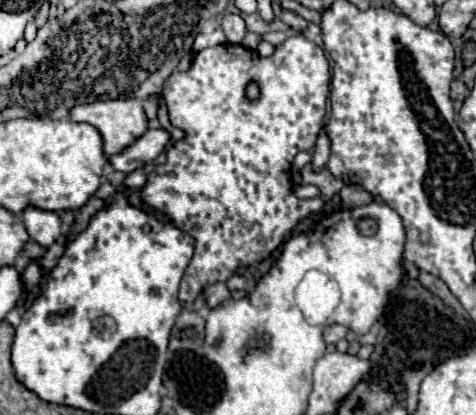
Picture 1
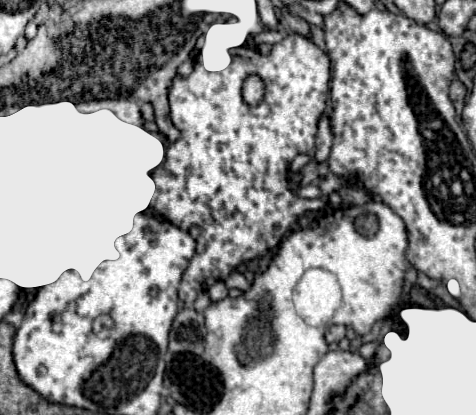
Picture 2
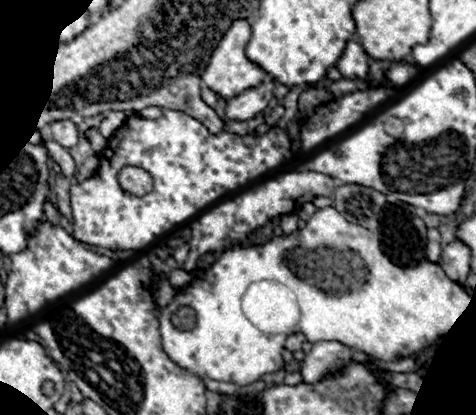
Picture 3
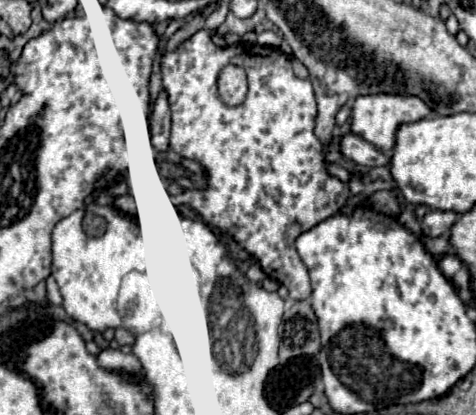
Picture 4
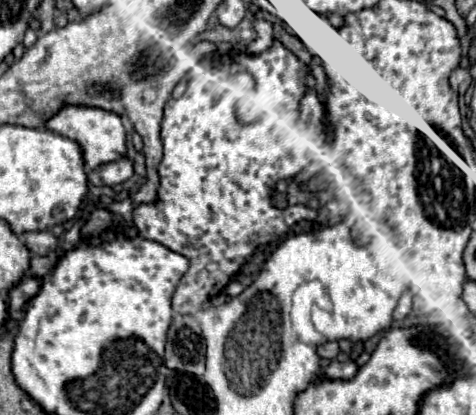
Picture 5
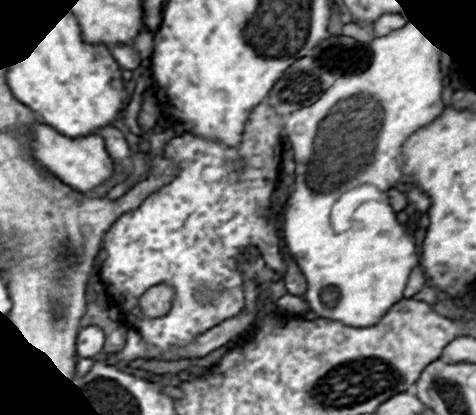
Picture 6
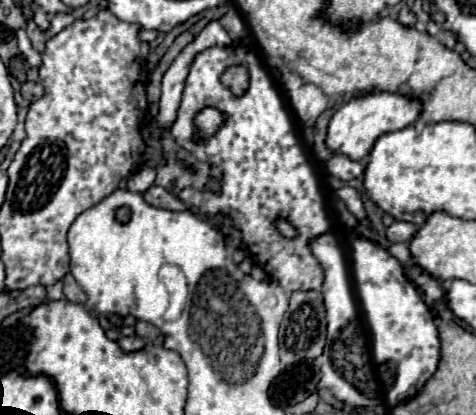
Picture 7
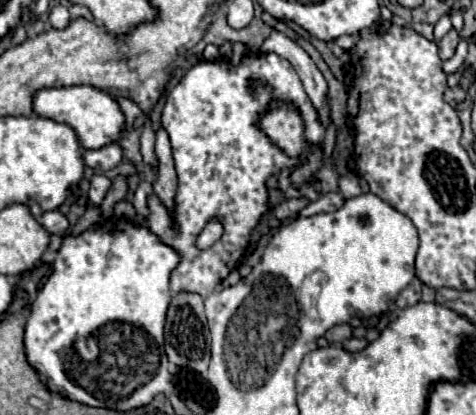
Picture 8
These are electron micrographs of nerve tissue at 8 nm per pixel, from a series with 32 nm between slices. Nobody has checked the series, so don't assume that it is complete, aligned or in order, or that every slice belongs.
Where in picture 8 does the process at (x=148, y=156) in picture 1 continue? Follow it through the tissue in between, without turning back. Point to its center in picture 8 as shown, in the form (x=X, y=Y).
(x=110, y=157)

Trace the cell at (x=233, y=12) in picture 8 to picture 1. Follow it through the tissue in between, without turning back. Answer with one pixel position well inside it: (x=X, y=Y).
(x=244, y=0)

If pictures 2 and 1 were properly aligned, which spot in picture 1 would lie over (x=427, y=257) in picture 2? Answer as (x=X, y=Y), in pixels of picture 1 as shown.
(x=427, y=257)

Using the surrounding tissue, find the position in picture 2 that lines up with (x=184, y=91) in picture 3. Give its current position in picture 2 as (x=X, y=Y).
(x=151, y=89)

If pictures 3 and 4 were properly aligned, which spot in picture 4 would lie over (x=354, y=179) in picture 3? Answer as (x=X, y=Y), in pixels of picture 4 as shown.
(x=319, y=313)

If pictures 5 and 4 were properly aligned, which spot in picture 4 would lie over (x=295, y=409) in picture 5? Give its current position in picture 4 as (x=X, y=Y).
(x=158, y=394)

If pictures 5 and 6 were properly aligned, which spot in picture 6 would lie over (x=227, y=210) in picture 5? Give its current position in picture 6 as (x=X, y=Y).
(x=224, y=213)

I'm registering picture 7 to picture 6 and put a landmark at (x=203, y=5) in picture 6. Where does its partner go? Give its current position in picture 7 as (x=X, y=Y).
(x=395, y=322)

